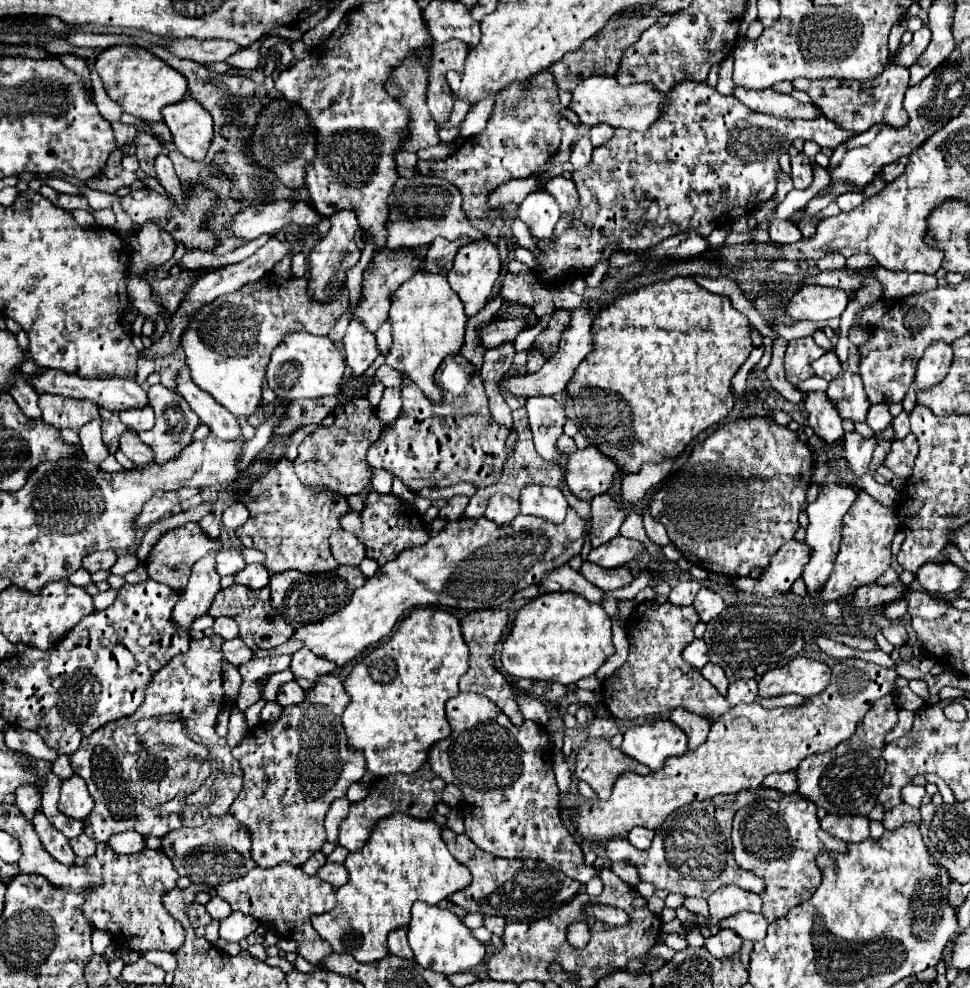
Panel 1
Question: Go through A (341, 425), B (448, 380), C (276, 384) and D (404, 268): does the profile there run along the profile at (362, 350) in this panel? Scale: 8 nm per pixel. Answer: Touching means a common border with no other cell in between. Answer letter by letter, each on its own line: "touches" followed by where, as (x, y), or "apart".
A: apart
B: apart
C: touches (344, 359)
D: touches (363, 325)

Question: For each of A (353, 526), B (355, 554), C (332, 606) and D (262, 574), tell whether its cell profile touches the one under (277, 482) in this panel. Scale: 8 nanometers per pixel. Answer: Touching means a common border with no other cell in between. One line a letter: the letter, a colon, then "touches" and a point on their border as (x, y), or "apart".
A: touches (342, 517)
B: touches (330, 547)
C: touches (303, 572)
D: touches (266, 568)

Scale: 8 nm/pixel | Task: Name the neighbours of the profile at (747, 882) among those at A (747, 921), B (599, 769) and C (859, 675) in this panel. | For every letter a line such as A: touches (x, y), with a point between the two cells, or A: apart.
A: apart
B: apart
C: touches (676, 809)

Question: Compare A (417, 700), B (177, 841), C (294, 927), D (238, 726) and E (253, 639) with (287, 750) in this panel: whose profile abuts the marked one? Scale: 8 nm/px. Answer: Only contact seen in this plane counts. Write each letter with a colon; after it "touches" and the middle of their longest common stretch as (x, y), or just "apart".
A: touches (345, 730)
B: touches (250, 836)
C: touches (279, 864)
D: touches (242, 740)
E: apart

